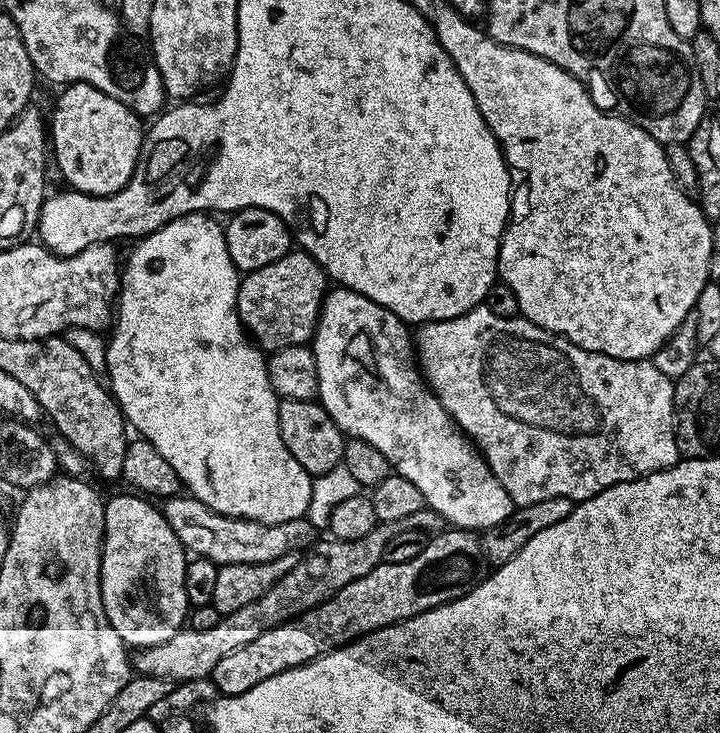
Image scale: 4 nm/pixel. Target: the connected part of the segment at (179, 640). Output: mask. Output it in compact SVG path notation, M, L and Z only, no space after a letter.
M425 506L418 514L410 514L410 518L402 518L393 524L377 523L370 534L363 538L354 538L354 542L345 540L317 539L299 557L297 565L276 582L260 598L247 602L233 613L221 615L218 626L211 630L194 630L187 626L179 629L174 638L166 638L158 646L140 647L131 653L130 663L141 676L153 676L163 680L181 682L192 679L211 677L214 666L226 658L226 654L234 654L234 650L242 650L254 638L266 634L266 630L274 630L274 626L284 624L303 612L314 610L322 602L326 602L342 586L350 586L350 582L358 582L358 578L366 578L370 570L374 570L383 561L386 544L404 529L416 529L427 534L436 534L445 527L445 520L439 514Z

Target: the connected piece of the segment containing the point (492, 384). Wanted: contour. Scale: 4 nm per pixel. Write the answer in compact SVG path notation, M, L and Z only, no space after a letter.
M483 306L471 308L458 318L419 325L414 332L414 351L428 387L438 398L438 402L442 402L442 406L452 415L457 428L479 448L480 455L490 466L494 478L498 478L506 494L510 494L513 505L542 502L542 498L570 498L573 502L589 500L591 496L597 496L602 490L618 482L630 482L640 476L649 476L651 472L672 468L681 459L676 445L674 382L658 371L658 366L654 366L651 359L619 360L606 354L582 350L564 336L542 330L537 324L531 324L520 316L498 318L498 314L490 314L490 310Z

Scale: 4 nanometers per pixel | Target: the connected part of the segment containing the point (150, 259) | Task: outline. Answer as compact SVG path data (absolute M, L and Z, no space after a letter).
M191 212L185 216L174 218L166 222L158 230L154 230L148 236L141 236L131 245L128 252L128 260L123 261L120 273L120 291L114 305L114 319L110 325L110 333L106 343L106 369L108 371L107 383L114 399L119 404L124 419L127 423L137 428L139 435L170 462L170 466L176 468L176 473L181 485L198 500L215 508L218 514L229 516L235 520L253 520L263 524L277 524L278 522L290 522L307 517L310 506L310 490L313 477L309 476L294 454L286 450L286 442L282 442L282 434L278 434L278 406L280 400L276 391L270 386L268 377L268 361L265 353L246 335L246 329L240 322L240 315L236 309L236 291L240 289L241 273L236 271L234 262L230 258L230 250L226 250L226 238L224 237L224 224L219 219L202 212Z

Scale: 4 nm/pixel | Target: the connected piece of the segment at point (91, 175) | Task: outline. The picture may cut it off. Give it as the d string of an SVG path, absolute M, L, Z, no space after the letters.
M70 84L61 92L52 108L52 120L50 116L50 152L68 183L65 185L91 196L109 196L122 190L140 157L146 131L141 117L118 98L110 98L89 84Z

